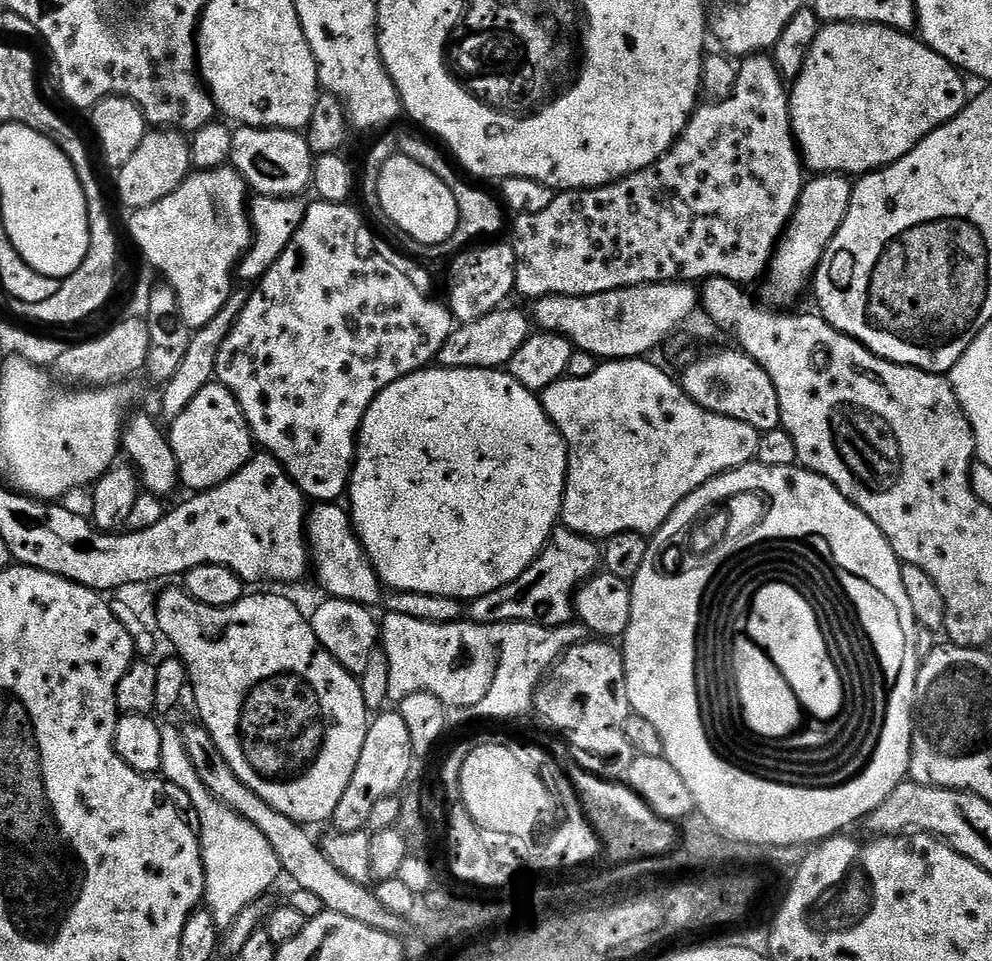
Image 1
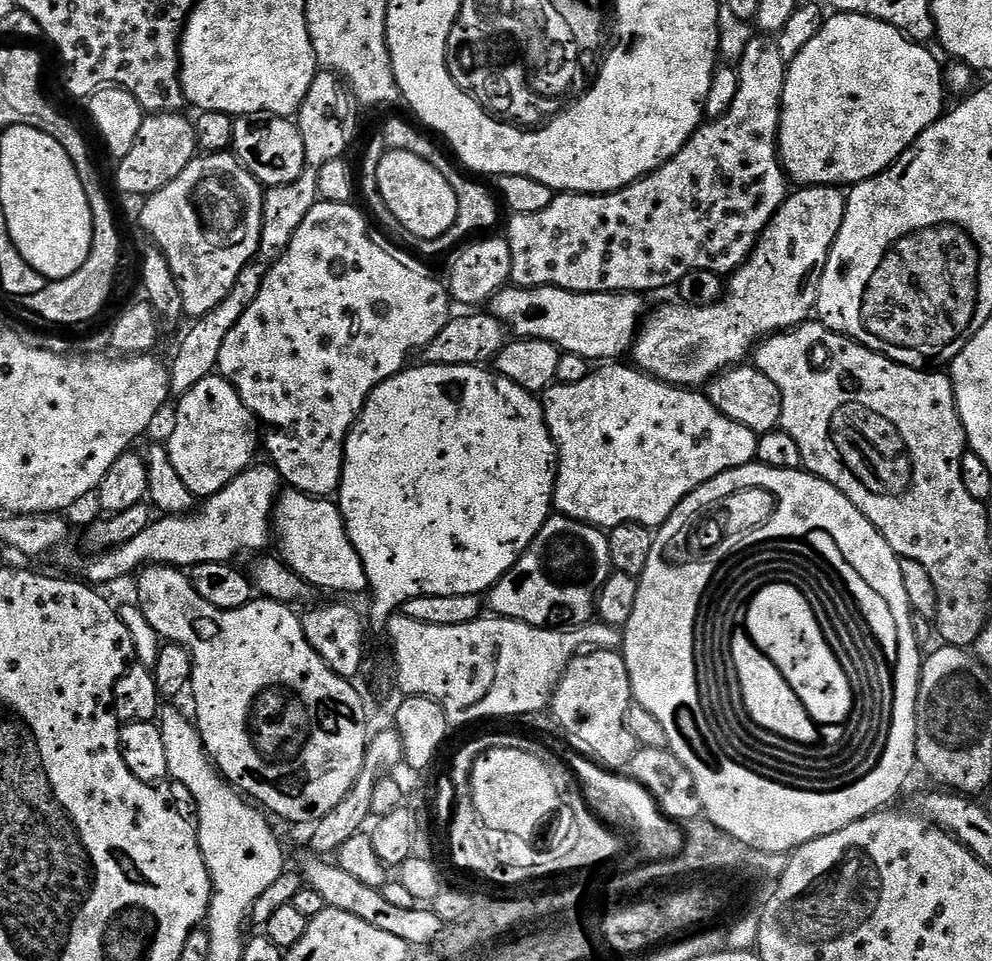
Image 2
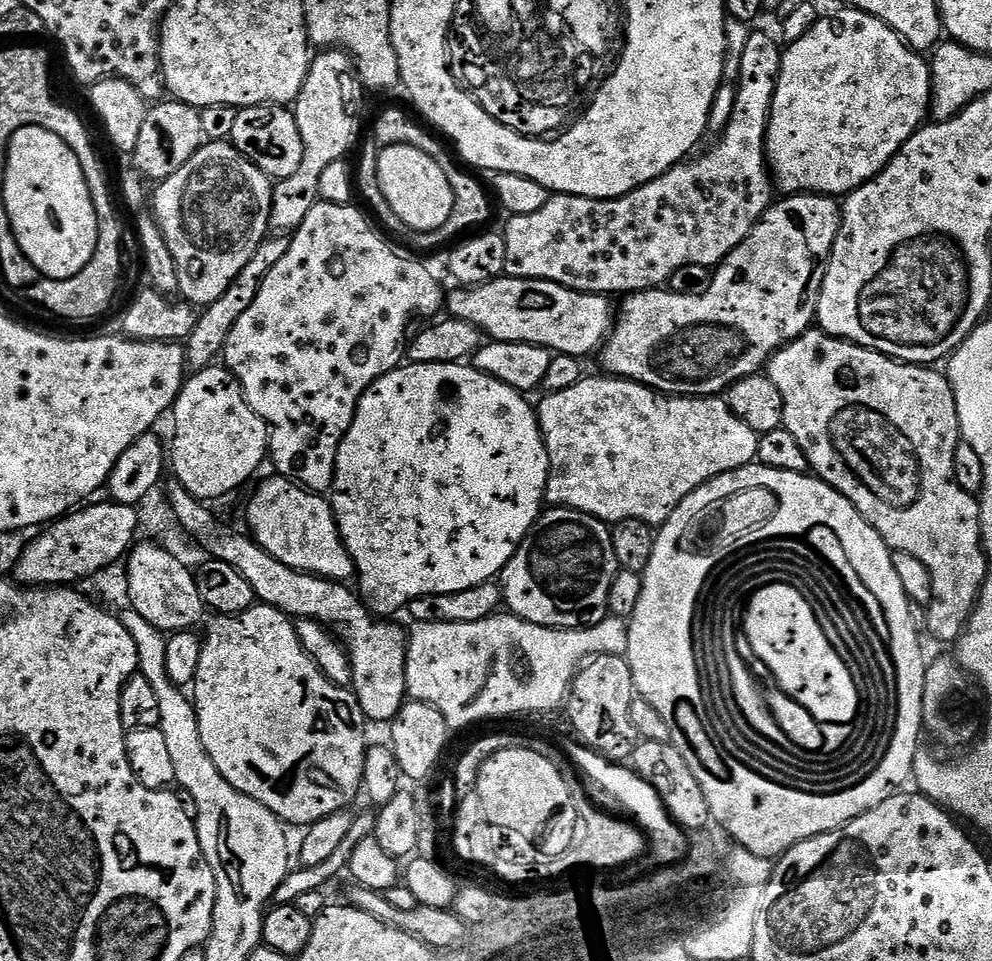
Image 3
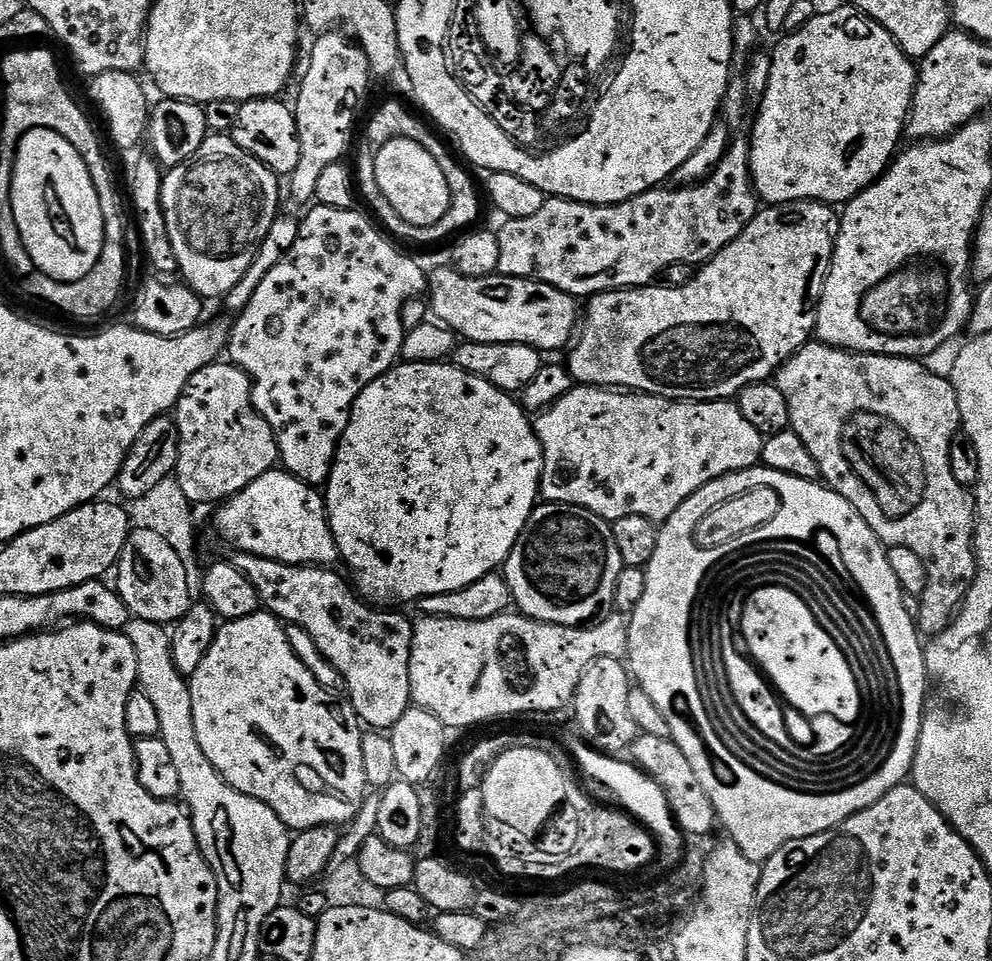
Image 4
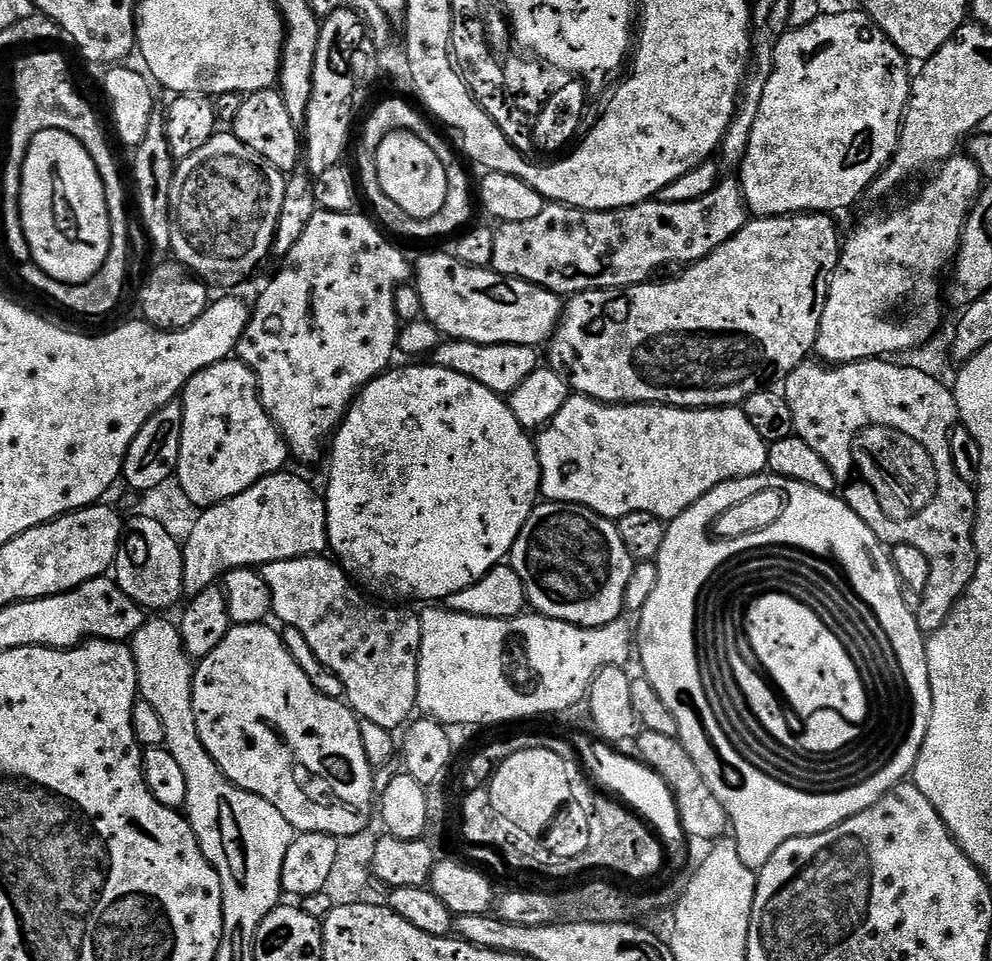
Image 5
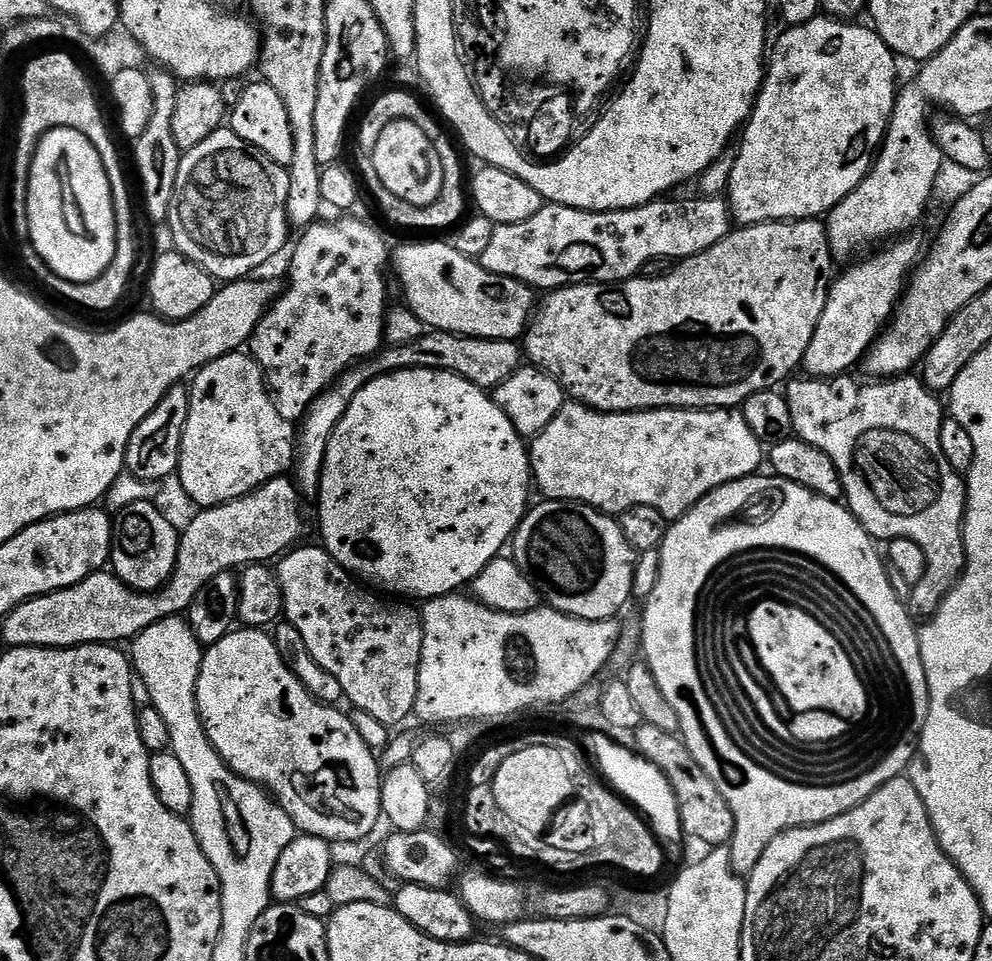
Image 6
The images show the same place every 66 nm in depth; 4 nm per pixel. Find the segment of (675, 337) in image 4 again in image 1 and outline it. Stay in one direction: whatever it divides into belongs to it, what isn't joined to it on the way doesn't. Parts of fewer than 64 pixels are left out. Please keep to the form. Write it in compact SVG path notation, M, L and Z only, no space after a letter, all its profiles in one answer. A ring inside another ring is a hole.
M820 174L805 183L792 221L784 229L773 251L772 262L768 265L766 279L763 281L765 305L776 310L787 309L787 304L794 303L803 294L804 287L813 283L834 234L838 234L850 210L852 186L853 181L849 177L835 174Z

